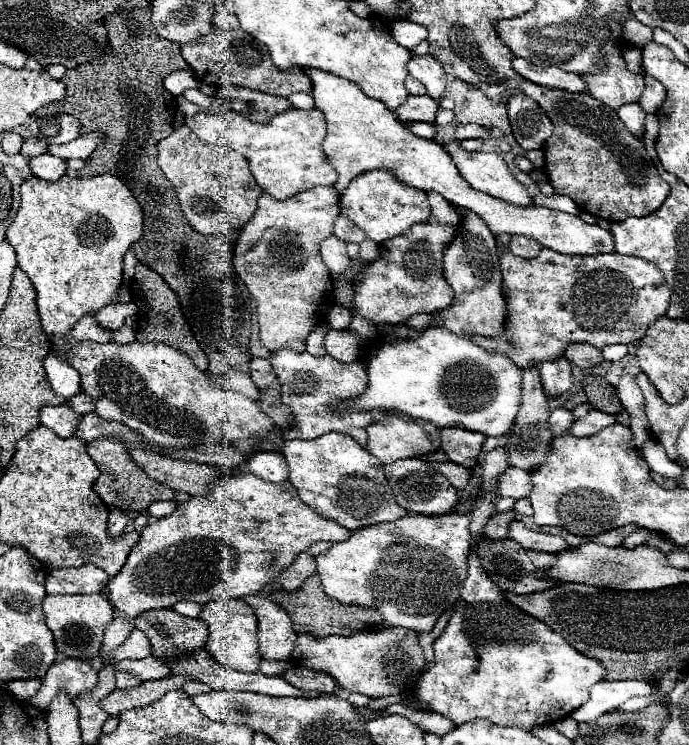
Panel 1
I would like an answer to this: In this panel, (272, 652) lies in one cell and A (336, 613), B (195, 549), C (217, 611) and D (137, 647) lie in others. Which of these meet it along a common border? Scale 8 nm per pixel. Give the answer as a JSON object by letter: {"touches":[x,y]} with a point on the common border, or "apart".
{"A":{"touches":[285,611]},"B":{"touches":[251,594]},"C":{"touches":[256,626]},"D":"apart"}

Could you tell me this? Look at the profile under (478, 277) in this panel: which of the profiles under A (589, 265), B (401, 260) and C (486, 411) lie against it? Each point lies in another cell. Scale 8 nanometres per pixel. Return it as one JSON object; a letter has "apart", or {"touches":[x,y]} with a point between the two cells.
{"A":{"touches":[504,300]},"B":{"touches":[442,263]},"C":{"touches":[450,332]}}

